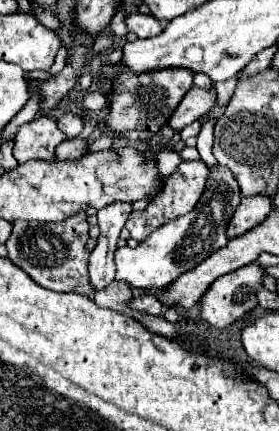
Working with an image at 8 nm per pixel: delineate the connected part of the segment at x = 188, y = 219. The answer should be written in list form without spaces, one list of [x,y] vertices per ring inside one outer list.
[[[219,166],[211,168],[211,176],[207,180],[207,188],[199,200],[199,204],[185,216],[175,218],[163,224],[159,230],[151,232],[147,240],[139,242],[137,248],[117,248],[115,252],[115,280],[127,282],[133,288],[141,290],[163,290],[167,284],[175,282],[183,272],[189,272],[197,264],[201,264],[207,256],[227,244],[227,224],[239,206],[241,192],[233,178],[233,174]]]

